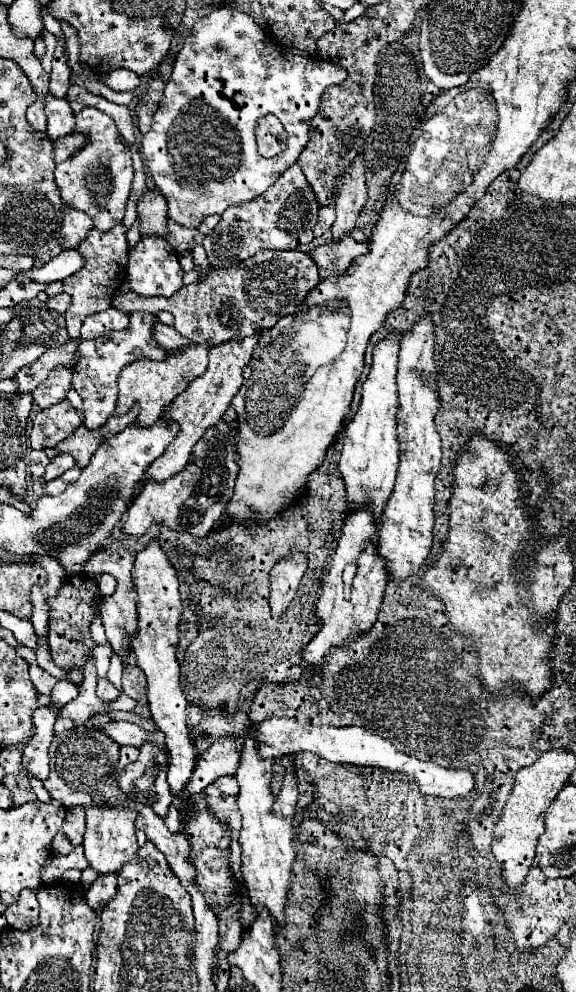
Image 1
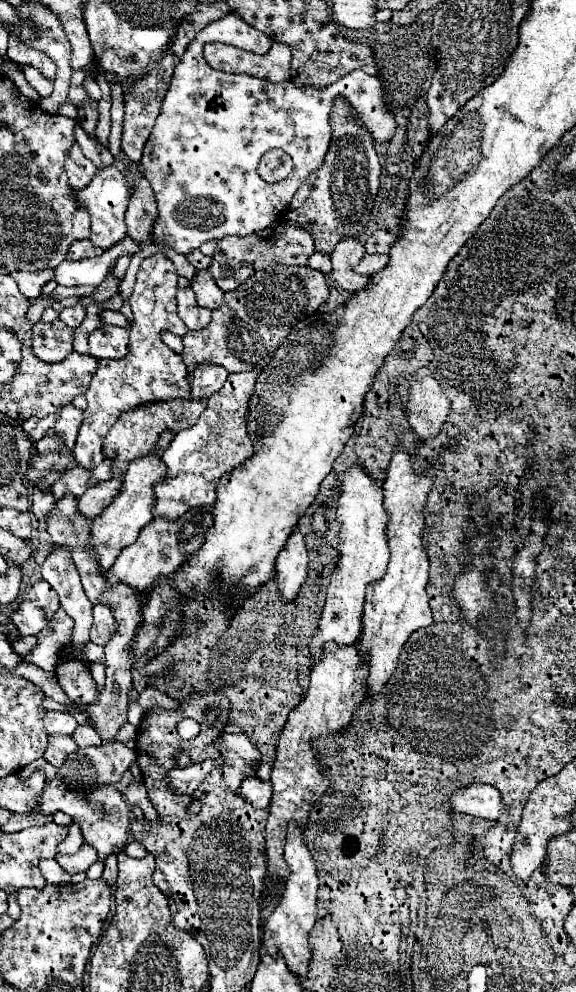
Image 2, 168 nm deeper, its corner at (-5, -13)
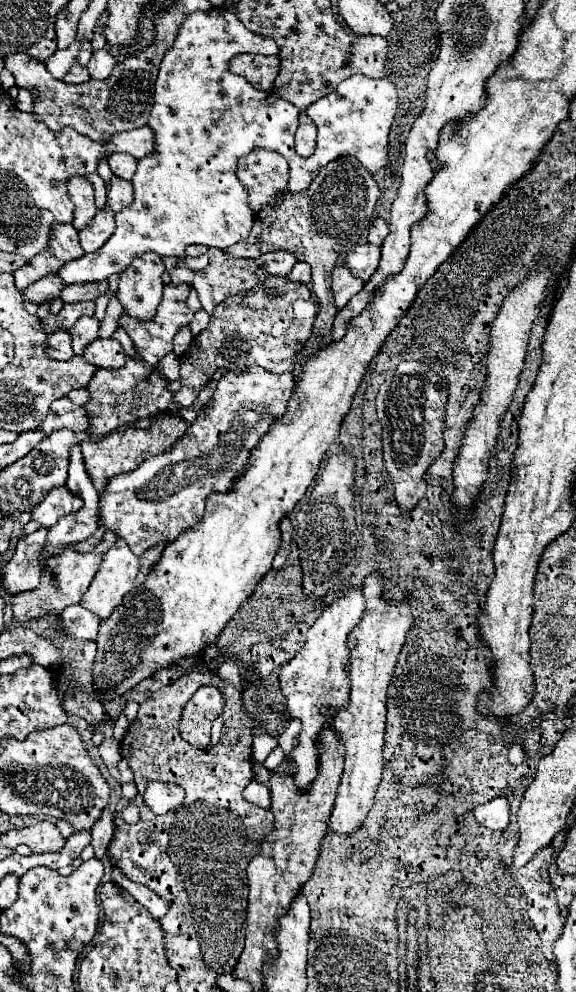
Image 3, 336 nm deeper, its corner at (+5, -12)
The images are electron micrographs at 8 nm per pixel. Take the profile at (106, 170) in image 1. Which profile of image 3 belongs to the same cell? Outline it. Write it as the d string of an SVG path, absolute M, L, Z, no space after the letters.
M99 211L95 215L93 223L87 225L83 231L79 231L83 251L91 253L91 251L101 249L109 241L109 235L113 235L113 231L115 231L113 215L107 213L107 211Z

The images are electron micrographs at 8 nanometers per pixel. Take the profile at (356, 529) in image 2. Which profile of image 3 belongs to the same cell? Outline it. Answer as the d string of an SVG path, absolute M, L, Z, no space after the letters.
M343 589L343 597L339 597L333 605L329 605L323 615L309 627L307 641L301 647L301 651L281 667L279 671L279 685L285 695L285 715L289 719L301 721L301 735L299 745L291 751L291 755L269 775L293 775L295 785L299 791L309 791L313 779L317 777L319 767L319 755L321 749L317 747L319 731L325 727L325 711L335 715L337 711L345 709L345 703L349 699L349 679L345 673L345 663L349 663L349 651L347 651L347 635L349 631L361 621L365 609L365 597L363 589Z

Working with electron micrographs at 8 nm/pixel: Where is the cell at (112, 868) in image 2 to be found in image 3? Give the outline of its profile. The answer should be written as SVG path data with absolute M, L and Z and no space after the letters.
M107 805L105 811L101 813L101 819L97 819L97 823L93 825L93 831L91 831L91 835L93 835L91 845L95 849L97 859L107 857L107 845L109 845L109 841L113 837L113 829L115 829L113 827L113 813L111 813L111 807Z

